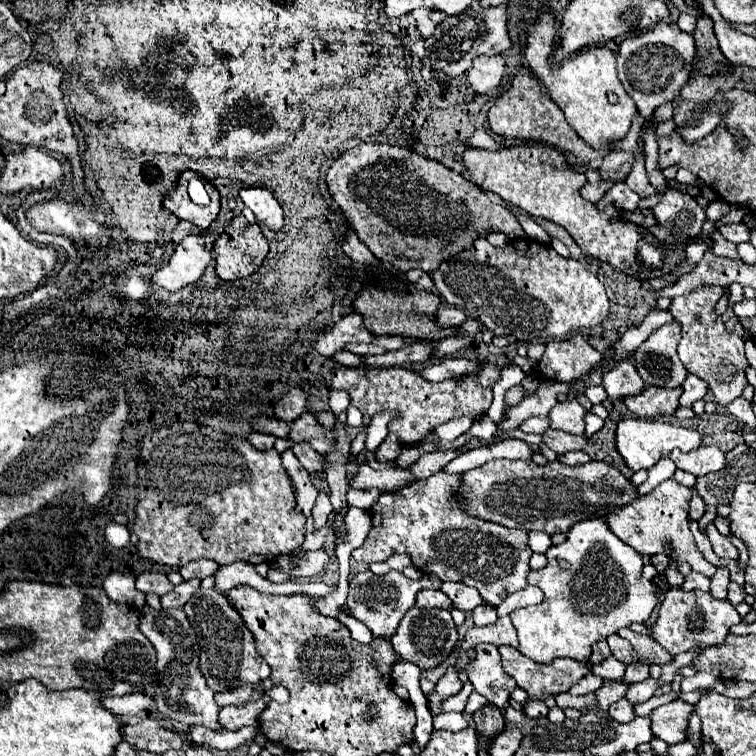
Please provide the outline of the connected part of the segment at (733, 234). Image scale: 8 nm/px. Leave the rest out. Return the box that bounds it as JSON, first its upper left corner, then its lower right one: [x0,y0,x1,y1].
[719,222,749,244]

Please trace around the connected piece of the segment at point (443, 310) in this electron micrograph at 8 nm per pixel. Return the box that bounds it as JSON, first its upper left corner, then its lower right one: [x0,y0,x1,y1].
[435,306,467,326]

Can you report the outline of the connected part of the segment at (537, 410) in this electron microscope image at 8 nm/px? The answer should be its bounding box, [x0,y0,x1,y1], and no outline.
[497,382,573,436]

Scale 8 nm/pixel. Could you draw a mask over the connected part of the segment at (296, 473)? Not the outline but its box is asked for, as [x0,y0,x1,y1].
[281,450,319,516]

